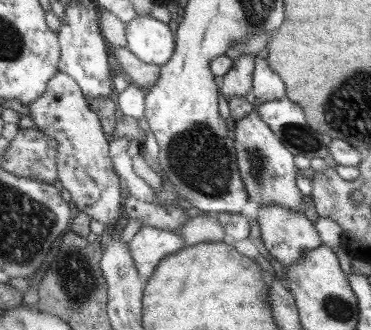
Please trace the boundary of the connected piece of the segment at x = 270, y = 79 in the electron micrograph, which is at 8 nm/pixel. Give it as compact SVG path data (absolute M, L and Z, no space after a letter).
M255 57L254 86L246 100L255 107L266 101L280 100L287 97L287 89L277 73L268 65L267 59Z

